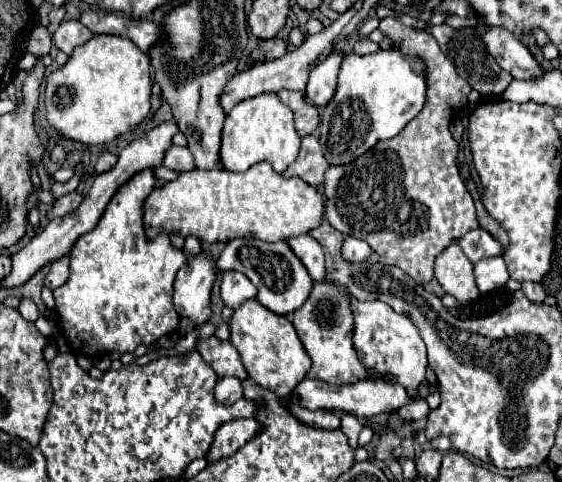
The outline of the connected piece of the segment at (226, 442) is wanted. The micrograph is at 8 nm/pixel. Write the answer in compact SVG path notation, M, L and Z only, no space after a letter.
M242 418L242 420L234 420L232 424L222 424L210 446L208 462L214 462L214 460L234 454L248 440L252 440L258 430L260 430L260 426L256 424L254 418L246 418L246 420Z

